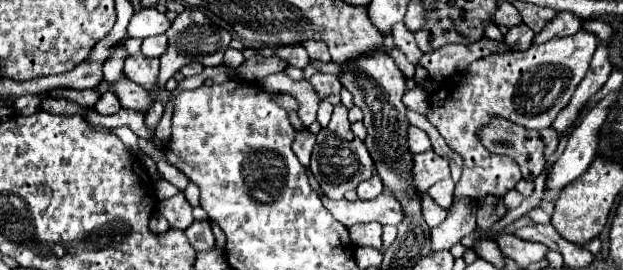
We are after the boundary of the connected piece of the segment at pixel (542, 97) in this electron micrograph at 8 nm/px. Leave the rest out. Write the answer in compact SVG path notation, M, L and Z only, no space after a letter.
M581 29L575 35L551 39L543 45L531 45L525 51L513 51L475 61L471 67L467 67L467 71L447 79L455 83L441 83L433 91L429 97L427 119L445 137L447 145L463 157L463 173L455 187L455 199L467 197L479 201L487 195L503 197L521 181L519 165L511 157L495 155L483 149L483 143L477 137L477 129L495 117L533 125L533 129L549 127L557 113L569 105L571 95L589 69L595 47L597 37Z

